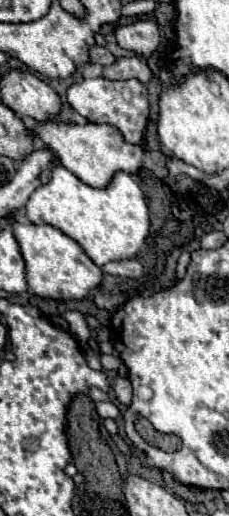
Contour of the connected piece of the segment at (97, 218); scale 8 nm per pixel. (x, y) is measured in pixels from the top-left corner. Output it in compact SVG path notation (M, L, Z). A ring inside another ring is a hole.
M55 167L53 171L53 177L47 185L39 187L27 201L25 205L27 209L27 219L35 225L39 223L45 223L45 225L51 225L51 227L57 227L61 229L67 237L75 239L83 249L85 253L91 257L91 261L95 265L105 265L105 263L111 263L111 261L123 261L123 259L131 259L137 255L137 251L143 247L147 235L149 235L149 227L151 227L151 221L149 221L149 207L147 207L147 201L145 201L145 195L139 187L139 183L127 175L127 173L117 173L113 177L113 181L103 187L103 189L95 189L95 187L89 187L85 185L81 179L77 179L69 169L65 167Z

